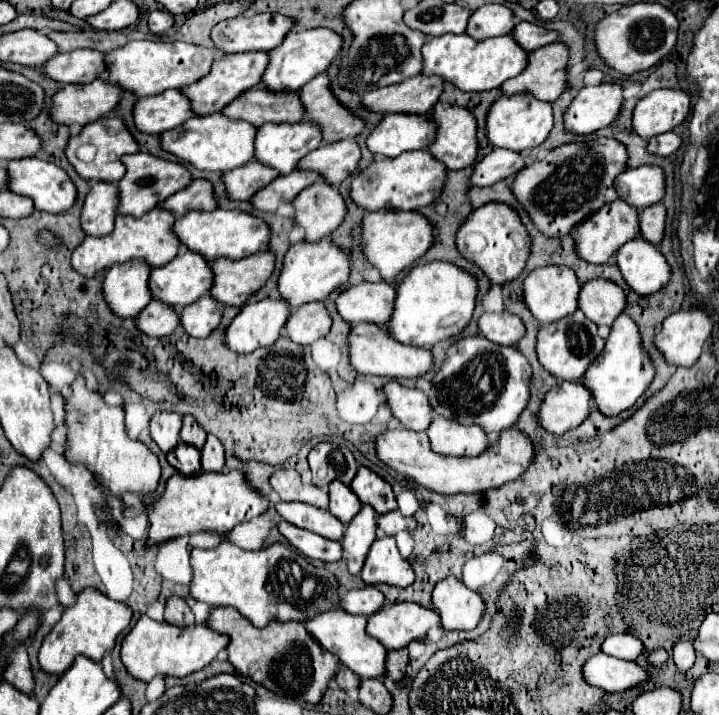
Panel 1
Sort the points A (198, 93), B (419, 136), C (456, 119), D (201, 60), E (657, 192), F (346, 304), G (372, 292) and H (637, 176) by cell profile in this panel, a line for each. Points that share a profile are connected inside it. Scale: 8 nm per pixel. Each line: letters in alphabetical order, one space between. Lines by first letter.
A
B
C
D
E H
F G

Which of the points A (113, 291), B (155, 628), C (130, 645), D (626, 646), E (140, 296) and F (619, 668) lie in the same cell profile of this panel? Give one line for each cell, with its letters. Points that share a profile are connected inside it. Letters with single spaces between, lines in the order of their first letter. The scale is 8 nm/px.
A E
B C
D
F

